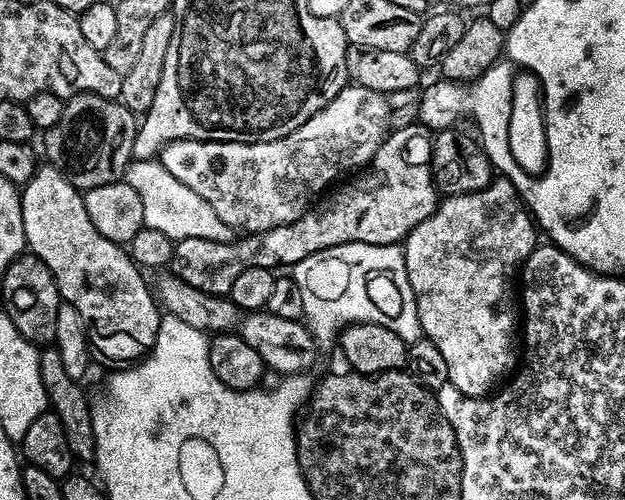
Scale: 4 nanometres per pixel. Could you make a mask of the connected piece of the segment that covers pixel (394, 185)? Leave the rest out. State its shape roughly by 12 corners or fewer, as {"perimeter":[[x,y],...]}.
{"perimeter":[[392,130],[369,169],[297,221],[180,239],[180,279],[230,296],[250,267],[402,244],[437,206],[432,132]]}

